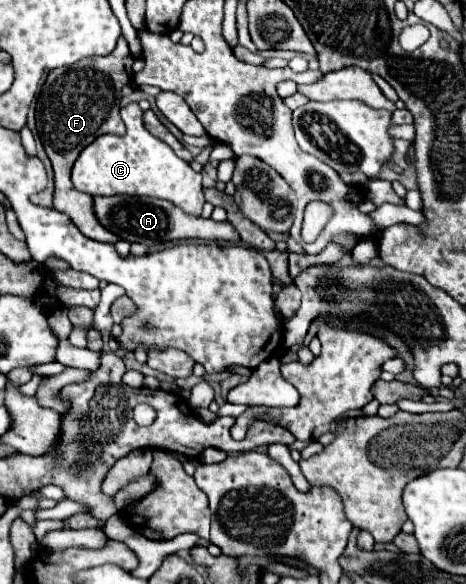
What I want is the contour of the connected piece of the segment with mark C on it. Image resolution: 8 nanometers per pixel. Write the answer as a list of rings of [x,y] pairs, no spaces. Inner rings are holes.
[[[129,103],[127,107],[121,109],[121,117],[123,123],[127,127],[125,135],[101,135],[99,139],[95,139],[89,147],[85,147],[81,151],[81,155],[77,157],[75,165],[73,165],[73,185],[89,195],[149,195],[149,197],[159,197],[165,201],[175,203],[177,207],[181,207],[185,213],[200,216],[203,209],[203,185],[201,185],[201,173],[193,171],[191,165],[183,159],[179,159],[173,149],[163,143],[161,139],[153,137],[145,127],[143,127],[143,111],[137,103]]]

